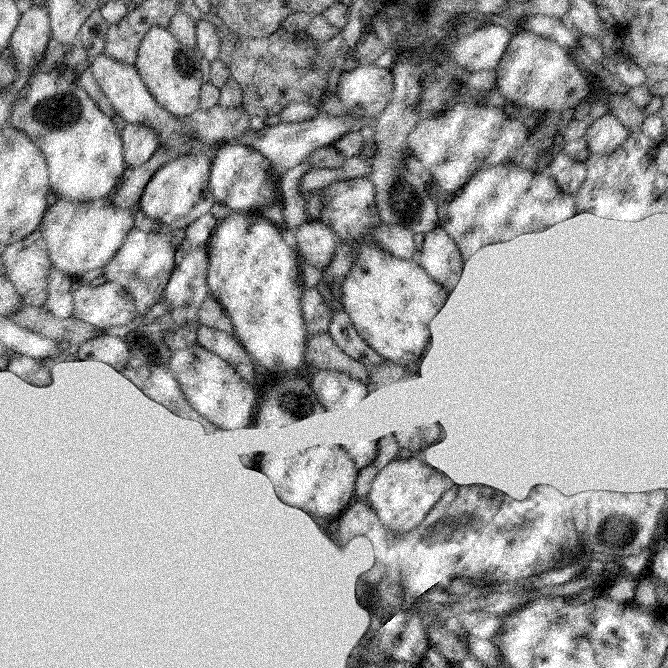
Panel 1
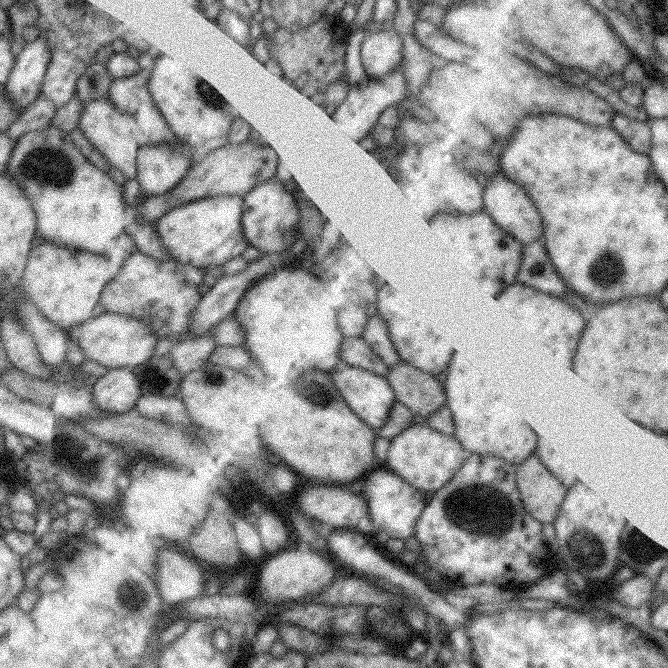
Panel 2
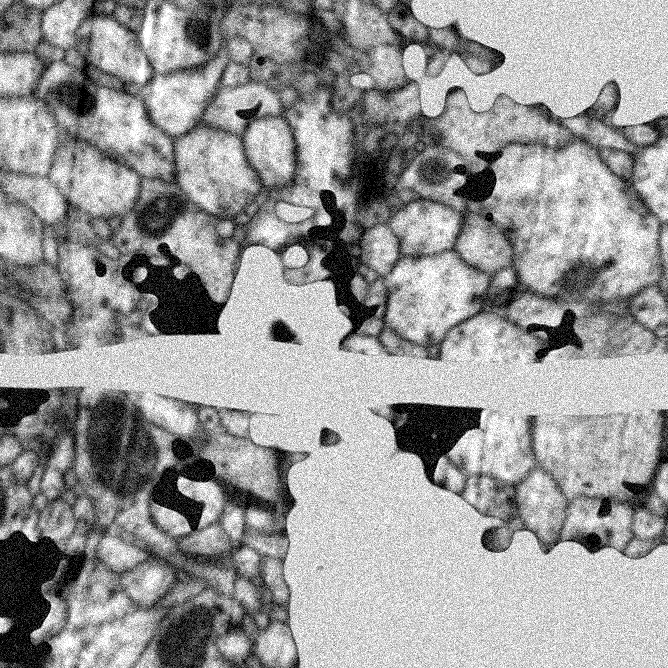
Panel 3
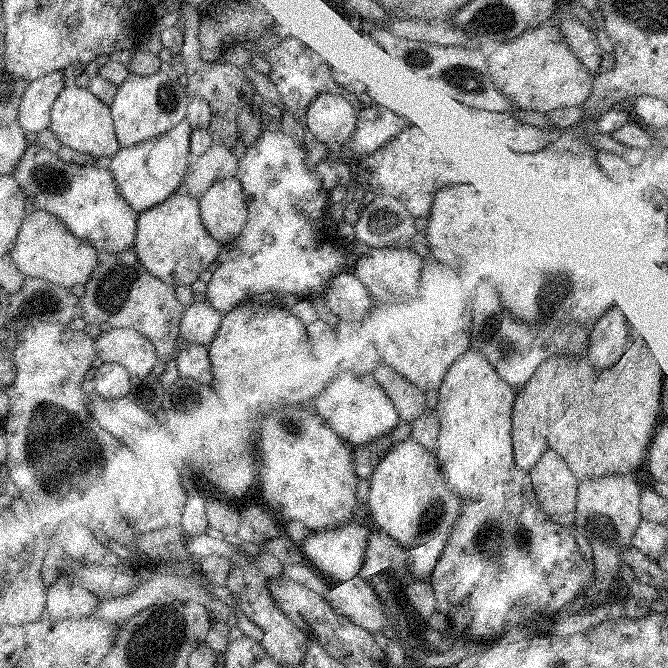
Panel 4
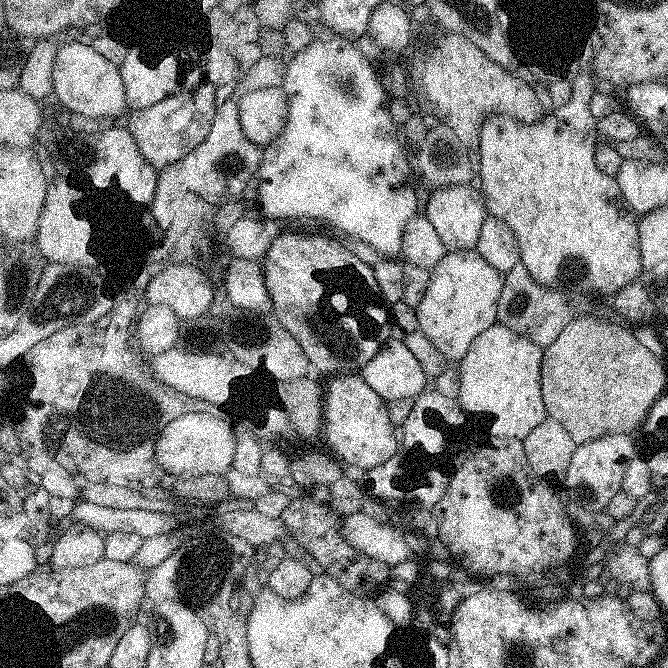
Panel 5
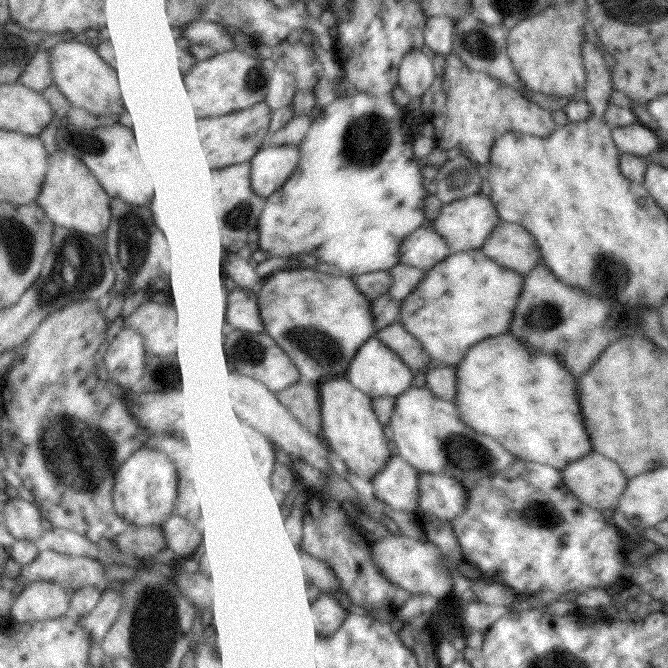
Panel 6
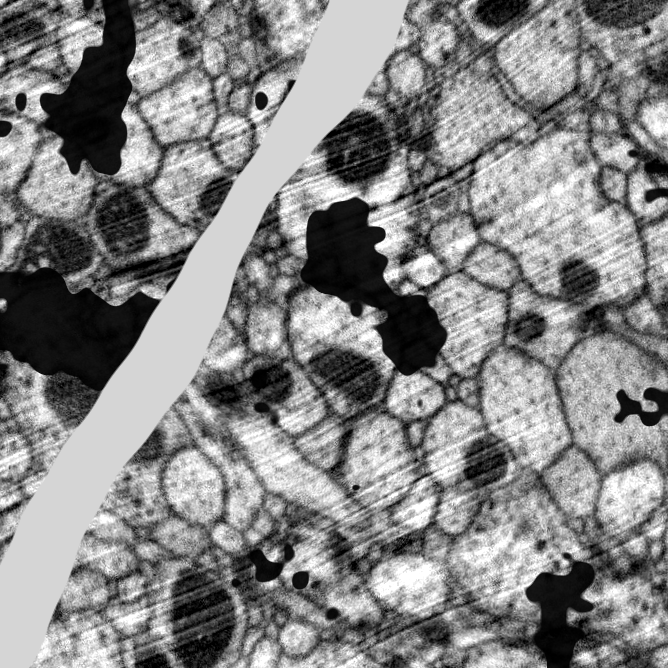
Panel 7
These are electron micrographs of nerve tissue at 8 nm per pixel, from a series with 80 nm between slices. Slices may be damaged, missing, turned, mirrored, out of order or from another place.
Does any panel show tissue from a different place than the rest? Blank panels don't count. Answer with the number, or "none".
none

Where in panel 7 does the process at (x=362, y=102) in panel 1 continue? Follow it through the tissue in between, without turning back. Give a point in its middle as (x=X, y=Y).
(x=406, y=73)

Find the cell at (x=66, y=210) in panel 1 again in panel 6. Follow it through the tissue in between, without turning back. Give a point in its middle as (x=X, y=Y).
(x=74, y=198)

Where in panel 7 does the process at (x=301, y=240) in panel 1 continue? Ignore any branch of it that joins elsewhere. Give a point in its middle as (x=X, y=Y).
(x=423, y=268)

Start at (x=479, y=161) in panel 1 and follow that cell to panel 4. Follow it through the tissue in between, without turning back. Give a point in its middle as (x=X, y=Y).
(x=417, y=164)

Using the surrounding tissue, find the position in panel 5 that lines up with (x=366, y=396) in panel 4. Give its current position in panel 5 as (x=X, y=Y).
(x=401, y=363)

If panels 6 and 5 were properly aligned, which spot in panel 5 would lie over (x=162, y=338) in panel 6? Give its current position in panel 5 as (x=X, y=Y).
(x=191, y=303)

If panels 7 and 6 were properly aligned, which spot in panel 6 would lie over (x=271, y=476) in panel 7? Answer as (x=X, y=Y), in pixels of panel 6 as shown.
(x=271, y=428)

